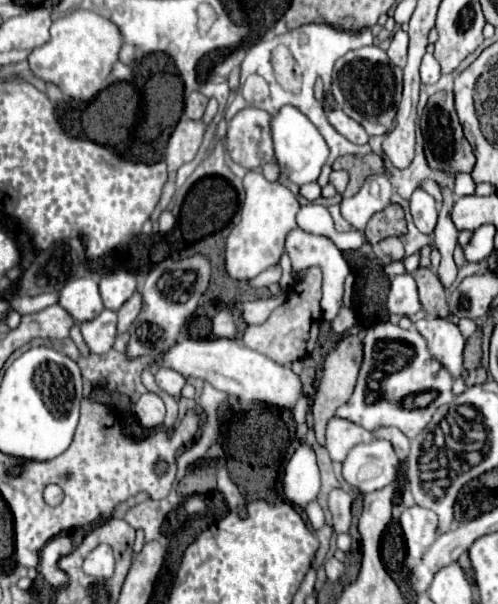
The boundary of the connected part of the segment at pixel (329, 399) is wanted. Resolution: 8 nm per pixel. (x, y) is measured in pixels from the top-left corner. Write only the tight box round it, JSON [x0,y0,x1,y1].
[313,334,363,426]

